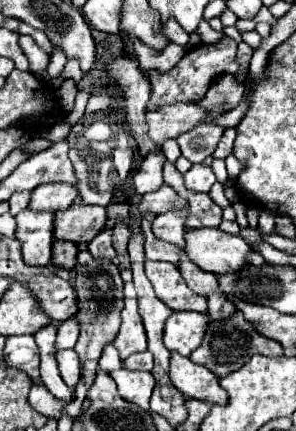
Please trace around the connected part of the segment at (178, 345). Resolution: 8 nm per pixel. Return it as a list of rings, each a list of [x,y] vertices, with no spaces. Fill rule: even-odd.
[[[196,311],[172,313],[164,331],[166,349],[190,357],[190,353],[198,349],[202,337],[206,335],[206,321],[210,321],[210,317]]]

